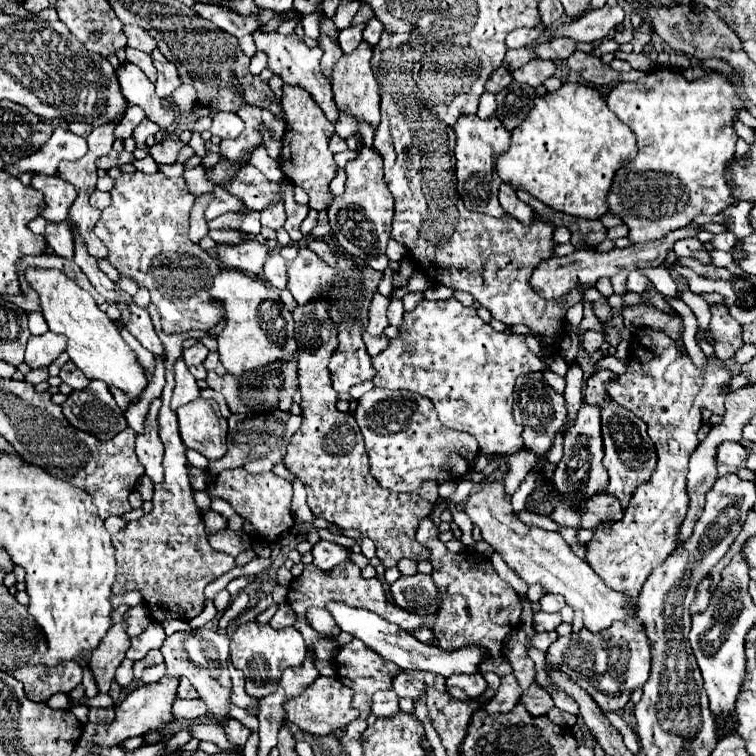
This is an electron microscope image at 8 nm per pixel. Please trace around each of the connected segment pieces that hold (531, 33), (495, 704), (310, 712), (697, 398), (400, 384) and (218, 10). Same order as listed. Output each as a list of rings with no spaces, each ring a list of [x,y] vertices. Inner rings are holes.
[[[517,28],[507,34],[507,48],[523,48],[533,44],[545,30],[535,30],[535,28]]]
[[[513,674],[503,676],[503,678],[501,678],[501,686],[499,686],[495,698],[491,698],[491,700],[483,706],[483,710],[489,712],[489,714],[509,712],[509,710],[513,710],[513,706],[517,706],[521,694],[523,694],[523,692],[521,692],[515,676],[513,676]]]
[[[319,676],[309,686],[309,690],[305,690],[297,698],[291,698],[289,702],[285,702],[285,714],[301,730],[315,734],[315,736],[327,736],[337,728],[345,728],[351,720],[355,720],[359,716],[359,710],[355,710],[351,706],[351,698],[353,698],[353,692],[339,678]]]
[[[637,326],[631,332],[631,348],[627,370],[609,382],[607,392],[611,398],[631,410],[647,424],[649,438],[657,448],[657,468],[647,484],[641,484],[621,522],[611,526],[611,532],[595,530],[595,536],[587,544],[587,562],[603,578],[603,582],[627,596],[639,596],[643,582],[673,550],[677,526],[683,522],[689,498],[685,492],[687,462],[697,448],[697,430],[701,428],[701,412],[711,410],[723,414],[725,394],[733,374],[719,358],[707,358],[705,372],[701,372],[689,354],[665,336],[663,330],[649,326]],[[659,342],[665,344],[659,344]],[[613,550],[613,552],[611,552]]]
[[[455,298],[419,302],[415,310],[405,312],[399,330],[401,334],[389,342],[387,350],[383,350],[373,358],[373,368],[377,370],[377,376],[373,378],[375,386],[391,388],[391,390],[403,388],[427,396],[435,404],[441,424],[475,436],[481,452],[485,454],[495,454],[495,452],[511,454],[525,448],[521,440],[521,426],[515,424],[513,420],[515,380],[521,374],[543,370],[543,364],[527,348],[525,338],[521,334],[493,330],[487,322],[483,322],[477,316],[477,310],[473,306],[465,308]]]
[[[193,4],[193,10],[197,14],[201,14],[205,20],[213,22],[217,28],[221,28],[221,30],[229,32],[231,36],[235,36],[235,38],[251,34],[253,30],[257,30],[261,24],[267,24],[269,18],[275,16],[275,12],[265,10],[263,16],[259,16],[259,18],[257,16],[243,18],[233,10],[227,10],[227,8],[221,8],[221,6],[209,6],[209,4]]]

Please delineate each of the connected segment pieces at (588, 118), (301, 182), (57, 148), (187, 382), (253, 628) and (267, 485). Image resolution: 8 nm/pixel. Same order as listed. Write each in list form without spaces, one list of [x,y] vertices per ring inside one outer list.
[[[565,82],[557,92],[547,92],[545,96],[535,98],[535,106],[527,114],[525,122],[511,132],[509,150],[497,158],[497,174],[505,184],[511,184],[517,190],[527,190],[559,212],[579,218],[599,218],[607,212],[605,196],[609,192],[613,174],[619,166],[633,160],[635,154],[635,134],[607,108],[601,92],[587,84]]]
[[[283,84],[281,106],[285,110],[285,120],[287,120],[287,130],[283,136],[283,150],[279,160],[281,172],[293,186],[301,186],[309,194],[309,208],[327,210],[333,204],[329,182],[337,174],[337,164],[333,160],[331,150],[327,148],[329,138],[335,134],[335,126],[325,118],[325,112],[315,104],[315,100],[299,86]]]
[[[55,128],[53,136],[47,140],[47,144],[37,150],[37,154],[27,156],[19,160],[13,166],[7,166],[5,170],[13,176],[19,176],[23,172],[35,172],[35,174],[55,174],[61,160],[79,160],[87,154],[87,140],[77,136],[77,142],[69,142],[69,130]]]
[[[179,358],[175,362],[175,390],[173,390],[173,400],[171,400],[173,410],[195,400],[197,396],[199,396],[199,386],[197,386],[193,374],[187,370],[187,366]]]
[[[243,624],[235,630],[231,638],[231,656],[233,664],[243,670],[245,674],[245,692],[251,698],[263,698],[267,694],[273,694],[277,690],[279,676],[289,666],[301,666],[305,658],[305,642],[301,638],[301,632],[297,632],[293,626],[275,630],[269,624]]]
[[[233,468],[233,470],[223,470],[213,484],[205,488],[207,496],[221,498],[233,506],[233,510],[249,522],[259,536],[267,542],[275,542],[281,532],[289,530],[293,526],[293,514],[291,514],[291,482],[275,476],[273,472],[263,472],[263,474],[247,474],[243,468]]]

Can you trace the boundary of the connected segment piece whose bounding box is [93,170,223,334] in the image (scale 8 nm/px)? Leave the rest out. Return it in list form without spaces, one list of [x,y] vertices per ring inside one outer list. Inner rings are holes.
[[[139,170],[135,174],[124,173],[119,180],[115,180],[111,204],[101,212],[101,218],[93,228],[97,238],[109,250],[109,262],[119,272],[135,278],[139,286],[145,286],[151,292],[151,302],[161,314],[165,334],[181,334],[187,330],[209,332],[223,320],[221,302],[213,302],[209,298],[209,286],[213,284],[215,274],[221,272],[221,266],[217,258],[189,240],[189,212],[193,202],[195,196],[189,194],[183,178],[165,178],[161,172],[149,176]]]

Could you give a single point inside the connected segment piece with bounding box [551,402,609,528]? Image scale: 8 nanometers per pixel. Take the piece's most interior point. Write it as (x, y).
(580, 473)

